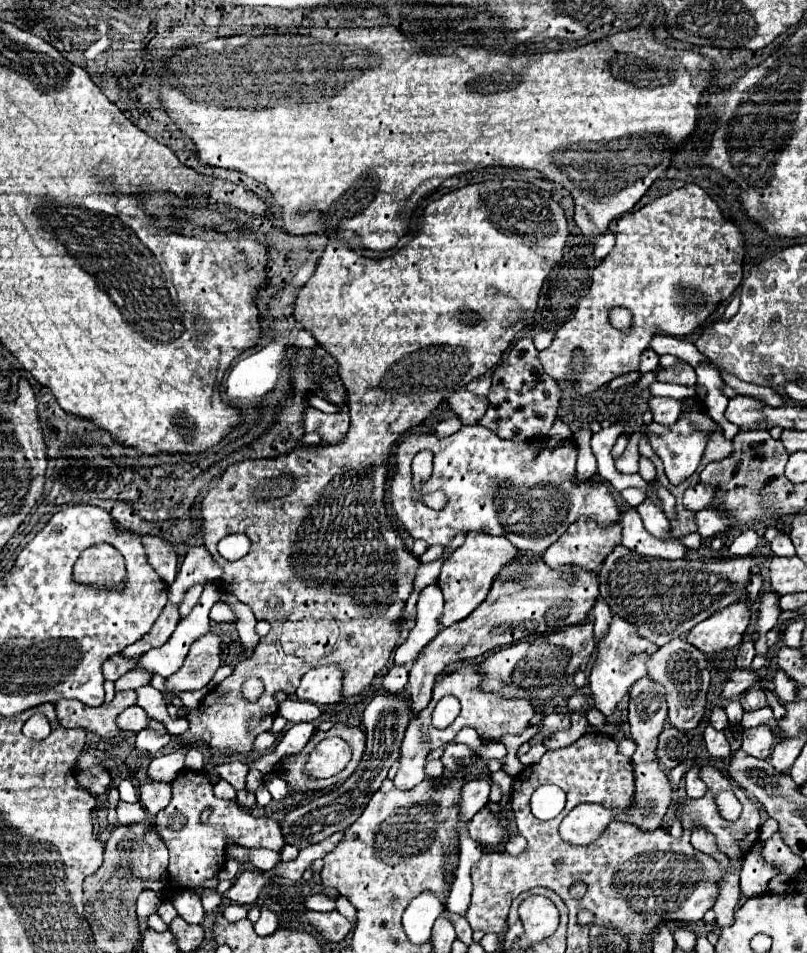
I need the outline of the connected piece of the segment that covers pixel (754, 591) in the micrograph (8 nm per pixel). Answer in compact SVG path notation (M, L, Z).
M752 574L750 585L746 587L746 596L750 601L756 599L756 595L762 591L763 577L760 574Z

